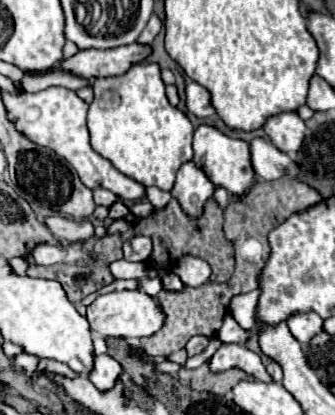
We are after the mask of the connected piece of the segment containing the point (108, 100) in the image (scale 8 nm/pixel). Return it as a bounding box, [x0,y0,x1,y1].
[87,63,193,191]

